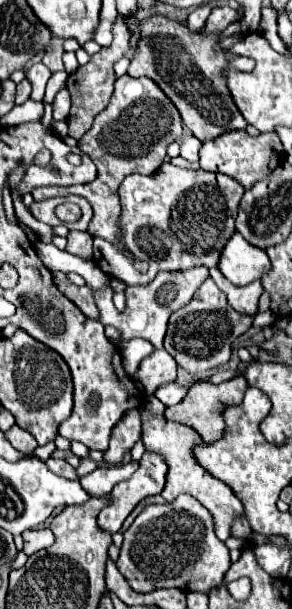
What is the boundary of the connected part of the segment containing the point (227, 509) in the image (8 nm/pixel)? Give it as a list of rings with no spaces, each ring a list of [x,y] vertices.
[[[149,396],[143,406],[141,406],[141,422],[143,422],[143,444],[145,444],[145,450],[151,450],[151,452],[161,452],[169,464],[169,472],[167,472],[167,484],[161,492],[161,496],[167,500],[167,502],[173,502],[179,494],[189,494],[193,496],[195,500],[199,500],[213,516],[213,522],[215,522],[215,532],[217,532],[217,538],[219,540],[227,540],[229,538],[229,528],[231,528],[231,522],[235,518],[235,514],[243,514],[243,504],[239,502],[239,498],[233,494],[233,490],[223,484],[221,480],[213,478],[209,472],[205,472],[205,468],[201,468],[201,464],[197,464],[195,456],[193,456],[193,450],[195,446],[199,446],[203,440],[201,436],[185,426],[185,424],[179,424],[179,422],[173,422],[173,420],[167,420],[165,418],[165,406],[155,398],[155,396]]]

